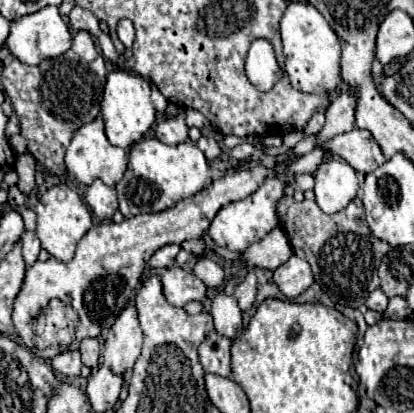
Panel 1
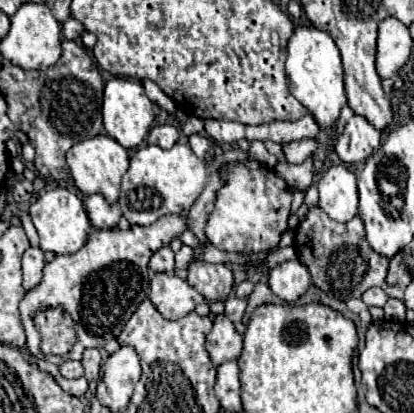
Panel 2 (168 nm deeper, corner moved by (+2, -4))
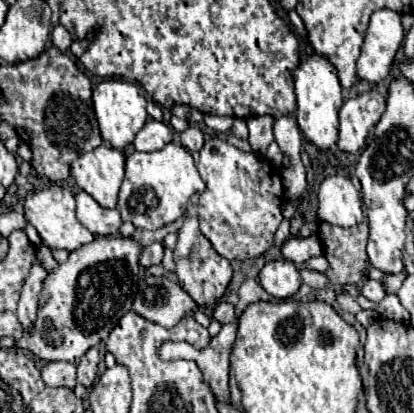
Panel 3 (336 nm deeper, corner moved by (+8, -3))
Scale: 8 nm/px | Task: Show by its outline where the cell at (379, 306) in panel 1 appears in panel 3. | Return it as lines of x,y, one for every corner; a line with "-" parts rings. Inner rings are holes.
366,280
364,286
362,286
362,290
360,290
360,294
366,296
368,300
372,300
372,302
380,302
386,296
382,284
376,282
376,280

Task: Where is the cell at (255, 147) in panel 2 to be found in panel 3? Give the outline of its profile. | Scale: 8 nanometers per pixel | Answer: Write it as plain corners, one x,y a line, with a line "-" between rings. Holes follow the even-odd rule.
254,116
248,120
248,128
250,128
250,146
256,154
264,156
268,146
274,142
274,136
272,136
272,122
274,118
272,116

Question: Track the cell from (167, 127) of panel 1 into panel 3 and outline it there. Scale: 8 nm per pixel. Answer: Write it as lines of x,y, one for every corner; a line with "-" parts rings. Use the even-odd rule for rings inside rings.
150,118
144,124
144,128
136,134
134,146
136,150
142,152
156,152
162,150
170,140
172,140
172,128
168,128
164,122
156,122

